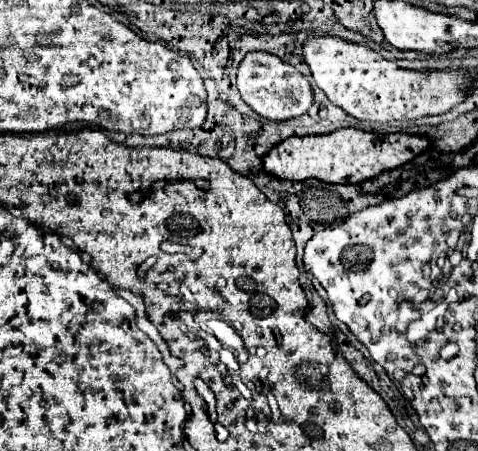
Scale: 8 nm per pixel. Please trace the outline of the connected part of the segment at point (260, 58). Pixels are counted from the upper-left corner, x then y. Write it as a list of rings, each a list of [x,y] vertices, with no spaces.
[[[247,53],[237,69],[237,89],[243,101],[261,117],[283,121],[303,115],[313,105],[309,81],[293,67],[271,53]]]

